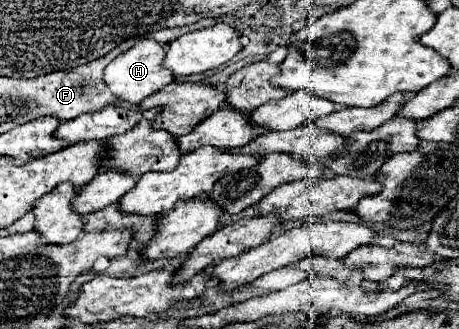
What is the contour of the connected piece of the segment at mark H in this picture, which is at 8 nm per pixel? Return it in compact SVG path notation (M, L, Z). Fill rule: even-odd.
M139 40L133 48L129 48L127 52L123 52L121 56L117 56L115 60L111 60L105 68L105 82L111 88L111 92L131 104L139 104L143 102L147 96L159 92L163 86L167 86L171 80L175 80L175 76L171 74L171 70L167 70L163 64L167 50L165 46L161 46L155 40Z

